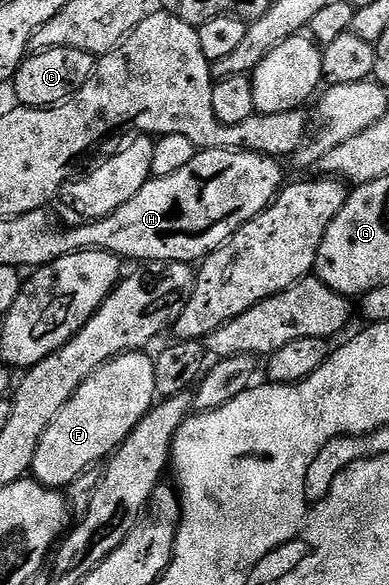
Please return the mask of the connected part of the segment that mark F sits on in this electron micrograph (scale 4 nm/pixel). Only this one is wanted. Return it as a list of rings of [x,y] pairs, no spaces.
[[[134,352],[120,354],[118,358],[112,358],[107,364],[103,364],[91,377],[63,404],[63,412],[51,420],[47,432],[43,432],[43,440],[39,440],[39,448],[33,461],[32,477],[44,486],[54,488],[68,488],[71,483],[83,472],[94,469],[97,462],[104,463],[112,455],[117,447],[127,440],[127,436],[143,420],[145,413],[158,401],[155,388],[155,361],[148,358],[148,353]]]

